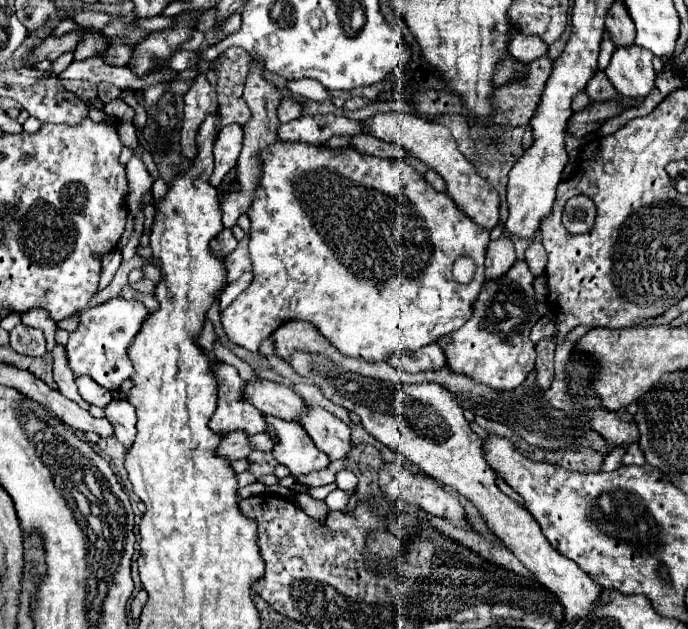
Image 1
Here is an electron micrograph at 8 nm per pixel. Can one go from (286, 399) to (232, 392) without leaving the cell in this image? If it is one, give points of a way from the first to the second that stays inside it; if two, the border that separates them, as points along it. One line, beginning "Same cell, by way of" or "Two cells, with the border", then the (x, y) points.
Two cells, with the border (246, 382), (243, 389), (243, 399), (246, 399), (249, 403), (251, 403), (251, 405), (254, 408), (257, 408), (260, 412), (263, 412), (265, 415)

